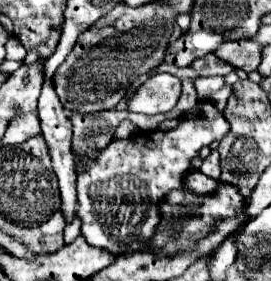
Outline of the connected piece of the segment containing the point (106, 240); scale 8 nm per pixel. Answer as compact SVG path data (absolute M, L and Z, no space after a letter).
M199 101L193 111L181 115L179 127L171 131L135 133L127 139L115 137L105 149L95 153L95 159L79 155L77 217L83 223L81 235L87 243L115 257L145 251L153 229L161 221L159 203L169 191L185 189L185 175L193 171L191 161L199 155L203 145L221 141L225 133L225 117L209 101Z

